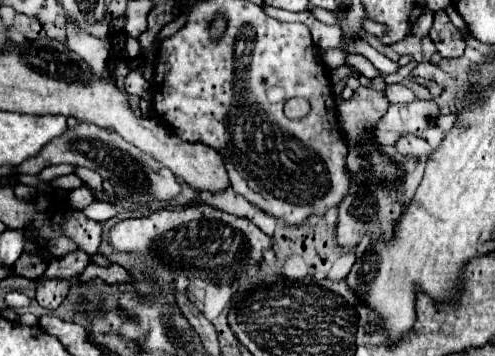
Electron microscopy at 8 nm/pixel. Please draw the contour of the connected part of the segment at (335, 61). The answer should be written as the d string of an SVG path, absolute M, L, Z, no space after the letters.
M325 50L325 56L323 56L323 60L329 68L341 66L345 62L345 58L347 58L347 52L341 52L341 50Z

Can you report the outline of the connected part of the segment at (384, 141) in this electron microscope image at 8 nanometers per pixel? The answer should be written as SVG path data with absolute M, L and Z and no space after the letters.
M415 100L411 104L391 104L379 124L375 124L375 138L381 146L391 148L395 140L407 132L423 136L423 128L427 128L437 116L439 108L435 102Z

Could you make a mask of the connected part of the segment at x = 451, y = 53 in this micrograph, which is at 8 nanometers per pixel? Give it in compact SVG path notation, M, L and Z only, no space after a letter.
M455 30L449 38L437 40L437 42L435 42L435 48L437 48L437 52L439 52L443 58L463 56L463 50L465 50L465 40L463 40L461 32L459 32L459 30Z

